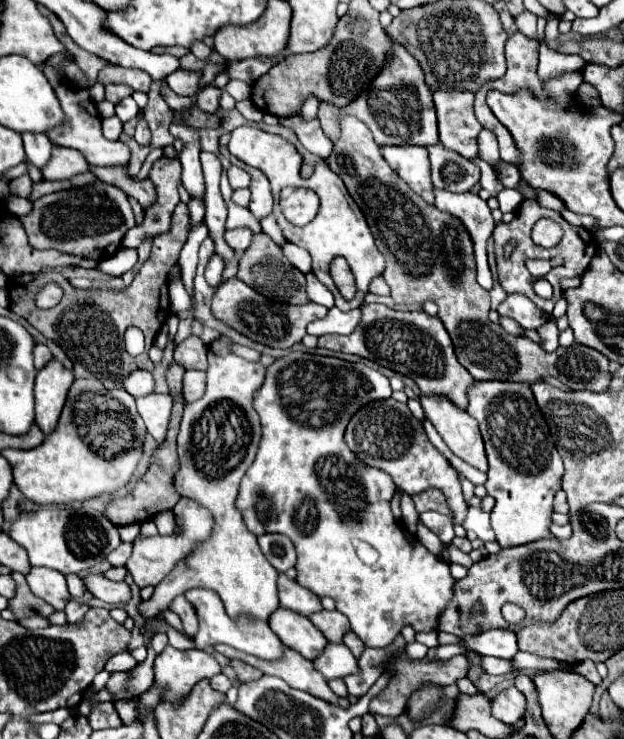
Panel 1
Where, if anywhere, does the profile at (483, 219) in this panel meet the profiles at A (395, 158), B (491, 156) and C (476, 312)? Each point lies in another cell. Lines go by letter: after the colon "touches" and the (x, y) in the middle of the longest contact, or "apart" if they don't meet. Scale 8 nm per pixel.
A: touches (434, 195)
B: apart
C: touches (470, 240)

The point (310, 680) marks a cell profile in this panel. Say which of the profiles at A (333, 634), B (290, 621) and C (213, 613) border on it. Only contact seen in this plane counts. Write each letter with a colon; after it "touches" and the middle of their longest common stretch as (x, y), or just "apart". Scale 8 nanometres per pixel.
A: apart
B: touches (299, 653)
C: touches (250, 653)

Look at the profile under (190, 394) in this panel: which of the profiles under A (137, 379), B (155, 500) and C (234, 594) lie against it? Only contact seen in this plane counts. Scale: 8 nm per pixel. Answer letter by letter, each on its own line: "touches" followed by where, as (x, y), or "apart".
A: apart
B: touches (182, 387)
C: touches (203, 392)

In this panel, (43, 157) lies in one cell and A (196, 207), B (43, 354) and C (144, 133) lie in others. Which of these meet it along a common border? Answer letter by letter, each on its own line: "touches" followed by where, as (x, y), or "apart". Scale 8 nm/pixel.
A: apart
B: apart
C: apart

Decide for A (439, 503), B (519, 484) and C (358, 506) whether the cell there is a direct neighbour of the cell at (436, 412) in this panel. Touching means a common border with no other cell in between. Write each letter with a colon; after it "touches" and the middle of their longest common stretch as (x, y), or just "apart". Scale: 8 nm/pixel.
A: apart
B: touches (482, 438)
C: apart

